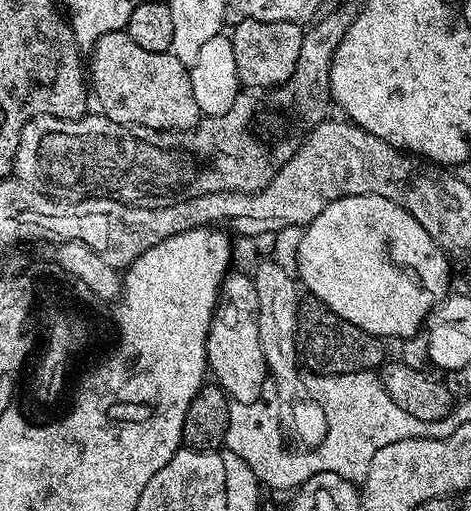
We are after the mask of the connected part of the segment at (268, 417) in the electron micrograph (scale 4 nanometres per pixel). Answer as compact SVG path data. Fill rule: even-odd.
M375 372L329 376L319 383L323 384L316 386L314 395L327 416L327 433L312 452L290 452L283 448L279 416L271 412L267 398L260 398L254 404L232 402L229 406L229 426L225 430L223 444L226 451L237 454L245 461L260 485L294 490L318 472L341 474L346 480L361 482L367 477L373 454L381 450L381 446L401 442L405 438L448 436L455 425L449 418L426 424L413 418L413 414L405 414L405 410L389 398Z

